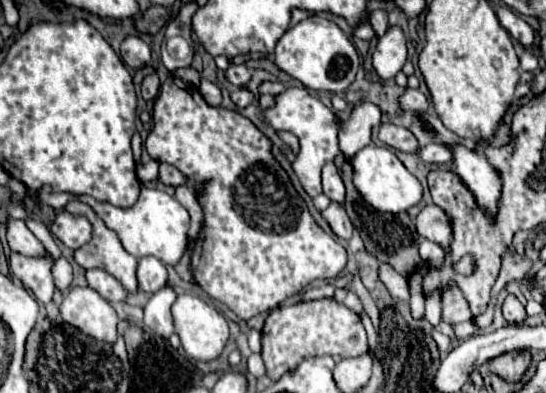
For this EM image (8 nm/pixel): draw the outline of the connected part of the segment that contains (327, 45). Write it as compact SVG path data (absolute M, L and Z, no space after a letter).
M310 16L286 30L276 44L274 62L282 72L300 80L306 88L334 94L344 92L354 82L356 70L360 66L358 52L348 36L334 22L320 16Z

